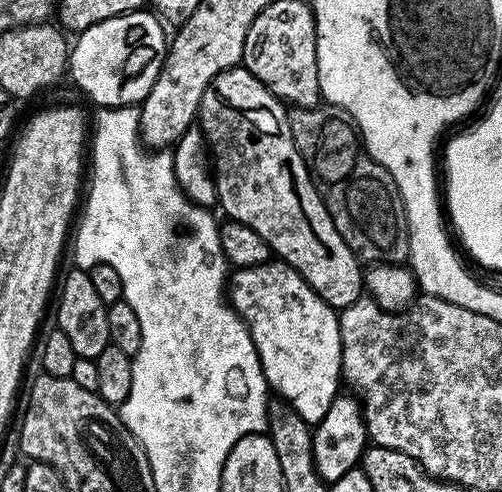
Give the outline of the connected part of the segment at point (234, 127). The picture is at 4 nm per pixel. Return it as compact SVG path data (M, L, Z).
M244 65L219 72L203 92L199 130L204 134L211 151L211 166L215 171L217 200L220 209L229 213L234 222L255 228L263 240L267 240L270 251L280 261L286 262L303 276L306 284L334 308L344 308L356 302L363 294L363 266L347 248L343 236L335 228L323 200L313 183L313 177L295 148L293 133L289 127L289 115L280 98L276 98Z

